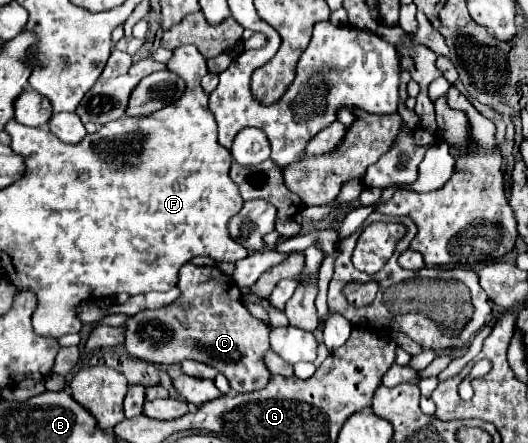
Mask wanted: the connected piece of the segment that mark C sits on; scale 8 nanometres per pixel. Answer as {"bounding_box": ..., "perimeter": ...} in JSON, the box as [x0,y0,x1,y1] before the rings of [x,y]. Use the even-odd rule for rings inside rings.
{"bounding_box":[125,262,271,392],"perimeter":[[[187,262],[179,270],[179,288],[181,296],[173,304],[159,308],[159,310],[143,310],[127,322],[125,328],[125,348],[131,356],[153,362],[153,364],[177,364],[183,360],[197,360],[205,362],[219,372],[223,372],[235,392],[253,392],[267,386],[271,374],[263,364],[263,354],[269,348],[269,326],[261,320],[253,318],[249,310],[241,302],[241,292],[235,286],[233,278],[221,272],[217,266],[195,266]]]}

